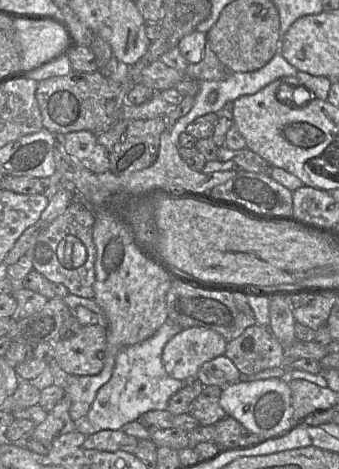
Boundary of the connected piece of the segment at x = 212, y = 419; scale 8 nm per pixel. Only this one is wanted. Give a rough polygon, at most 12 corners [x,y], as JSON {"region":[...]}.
{"region":[[205,386],[189,413],[199,425],[227,416],[219,403],[222,391]]}

